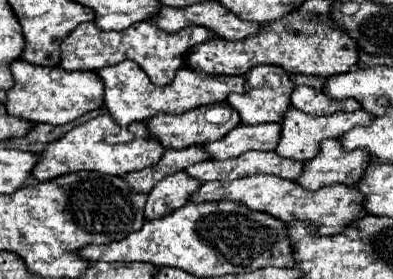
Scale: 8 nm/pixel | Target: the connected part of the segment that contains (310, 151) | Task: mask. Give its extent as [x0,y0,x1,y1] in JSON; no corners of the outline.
[276,109,372,161]

